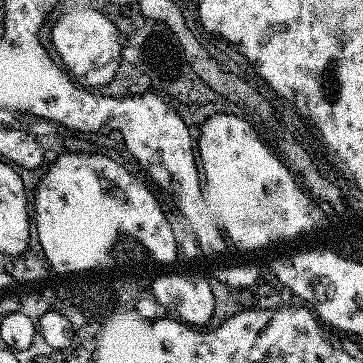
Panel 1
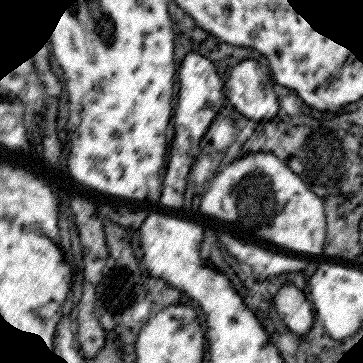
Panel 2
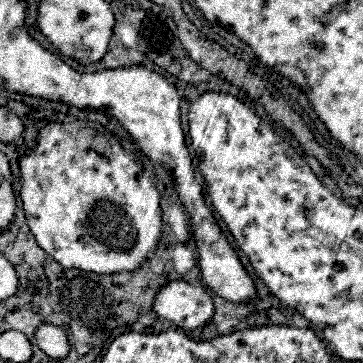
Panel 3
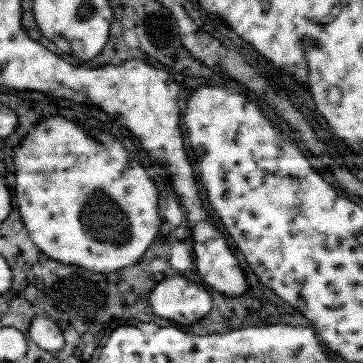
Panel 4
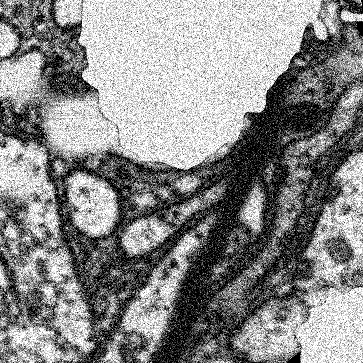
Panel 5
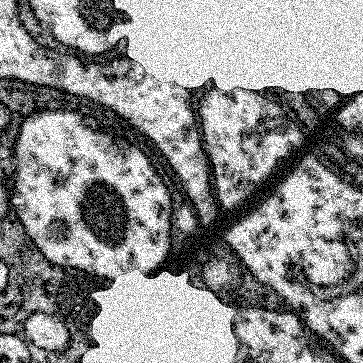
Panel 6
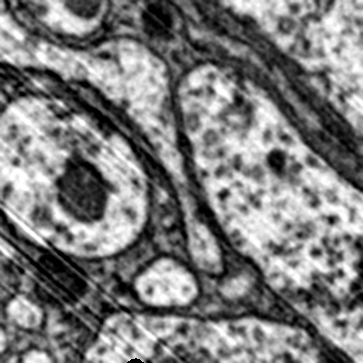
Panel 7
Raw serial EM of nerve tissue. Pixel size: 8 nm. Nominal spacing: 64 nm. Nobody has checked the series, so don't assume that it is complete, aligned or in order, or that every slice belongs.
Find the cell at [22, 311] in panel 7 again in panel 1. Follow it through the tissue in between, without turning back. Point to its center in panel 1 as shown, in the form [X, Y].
[58, 332]

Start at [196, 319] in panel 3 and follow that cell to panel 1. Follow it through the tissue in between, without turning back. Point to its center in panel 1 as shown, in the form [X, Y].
[186, 293]

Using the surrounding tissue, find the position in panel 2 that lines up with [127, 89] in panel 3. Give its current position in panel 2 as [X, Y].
[174, 268]

